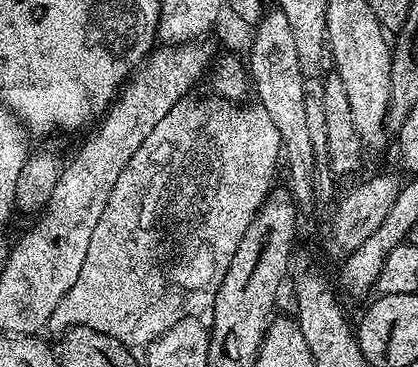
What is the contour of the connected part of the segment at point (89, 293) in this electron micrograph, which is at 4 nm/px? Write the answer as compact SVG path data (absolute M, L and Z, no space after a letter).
M216 95L210 96L210 101L186 99L175 103L165 118L151 130L151 135L143 139L143 147L131 155L131 163L119 175L115 182L115 191L111 191L111 199L107 199L107 207L103 207L103 215L99 215L99 223L95 223L95 231L91 235L91 243L87 247L87 259L83 259L83 271L79 271L79 279L75 279L75 287L67 291L67 295L55 307L48 328L64 331L75 325L82 325L91 331L109 335L119 343L130 347L147 347L159 335L163 335L175 323L188 317L198 319L212 314L213 304L217 298L219 287L227 275L227 267L234 265L235 251L239 251L239 243L251 227L255 215L261 209L266 197L274 188L273 176L277 173L277 159L282 156L279 131L260 107L241 109L240 104L230 103Z

